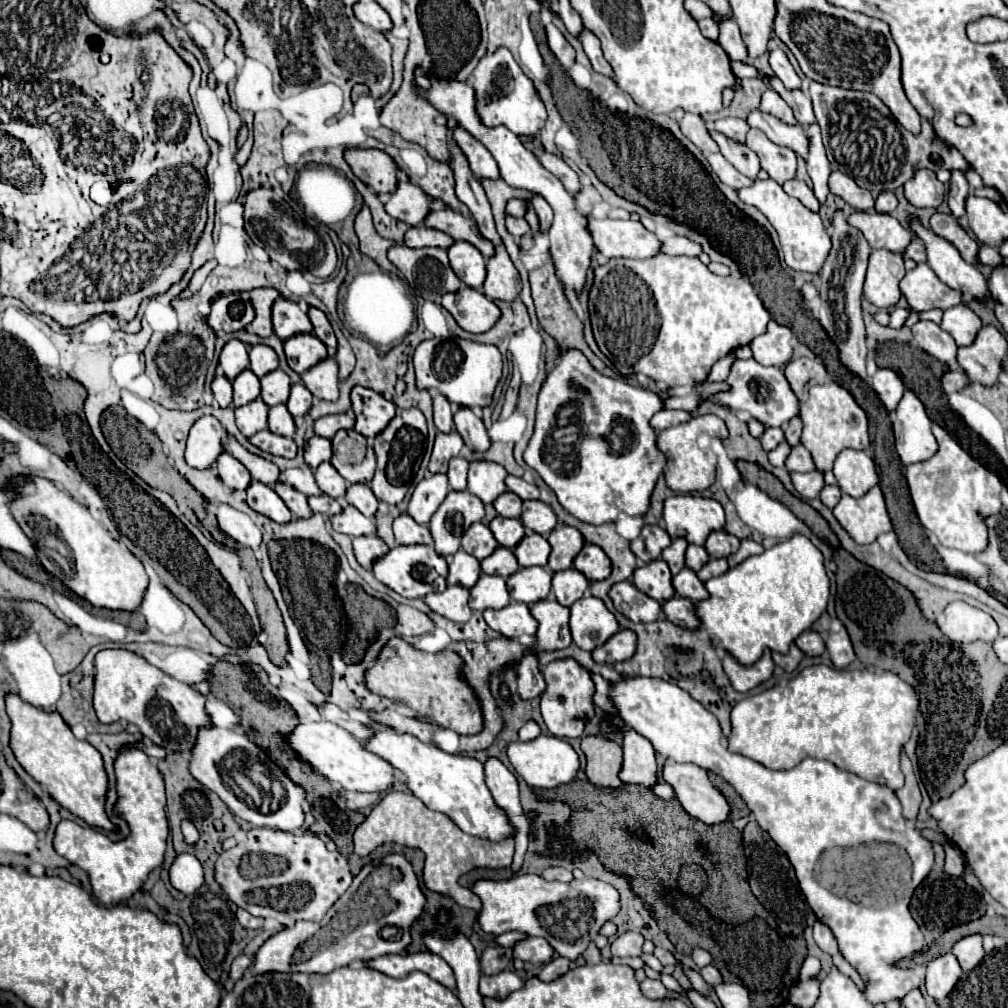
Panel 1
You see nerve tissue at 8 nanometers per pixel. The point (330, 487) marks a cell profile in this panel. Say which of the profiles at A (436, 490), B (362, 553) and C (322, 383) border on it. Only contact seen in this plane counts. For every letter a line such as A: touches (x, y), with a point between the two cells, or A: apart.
A: apart
B: apart
C: apart

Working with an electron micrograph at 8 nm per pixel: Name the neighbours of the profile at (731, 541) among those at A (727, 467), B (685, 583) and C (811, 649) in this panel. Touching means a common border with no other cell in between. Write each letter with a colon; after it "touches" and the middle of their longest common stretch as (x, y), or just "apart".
A: apart
B: apart
C: apart

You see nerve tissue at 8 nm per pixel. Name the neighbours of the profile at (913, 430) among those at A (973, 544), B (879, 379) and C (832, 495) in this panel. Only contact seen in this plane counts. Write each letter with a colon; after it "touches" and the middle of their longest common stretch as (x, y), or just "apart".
A: touches (933, 454)
B: touches (899, 402)
C: apart

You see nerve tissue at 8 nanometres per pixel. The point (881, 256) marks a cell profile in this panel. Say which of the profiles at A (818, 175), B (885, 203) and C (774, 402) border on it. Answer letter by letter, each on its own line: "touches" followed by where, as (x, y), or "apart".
A: apart
B: apart
C: apart

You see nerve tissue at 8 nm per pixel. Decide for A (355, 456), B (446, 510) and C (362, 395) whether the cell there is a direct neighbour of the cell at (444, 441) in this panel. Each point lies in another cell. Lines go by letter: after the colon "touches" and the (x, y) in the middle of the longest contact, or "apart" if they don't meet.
A: apart
B: apart
C: apart

